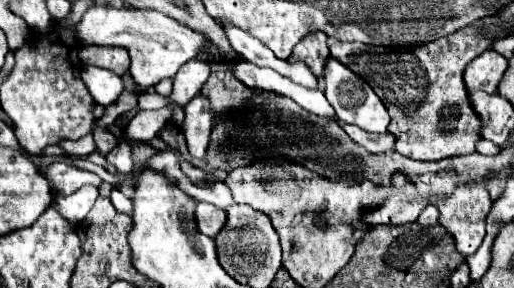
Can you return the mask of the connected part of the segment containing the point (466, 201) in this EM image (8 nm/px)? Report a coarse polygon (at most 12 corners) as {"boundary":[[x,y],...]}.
{"boundary":[[487,183],[457,185],[431,201],[457,251],[473,255],[485,239],[493,201]]}

